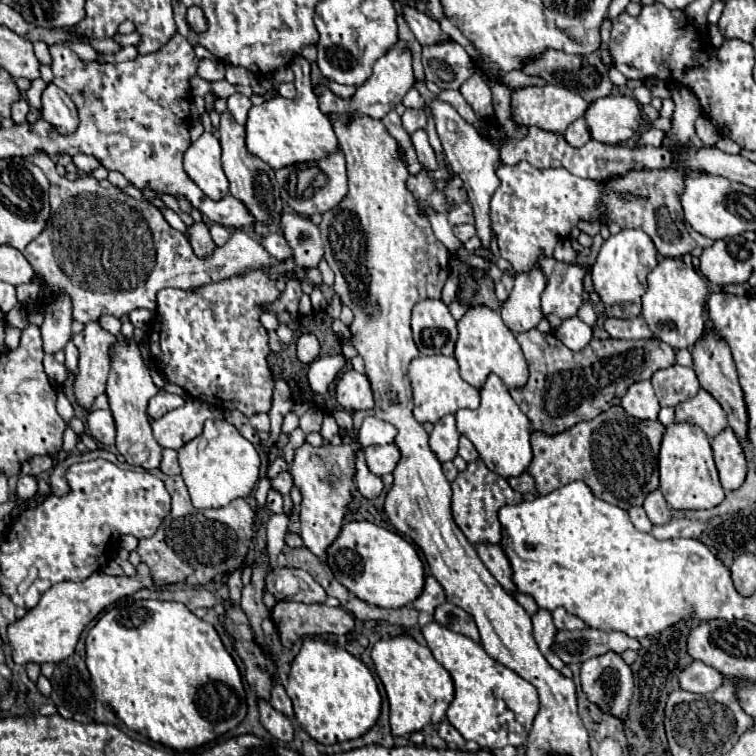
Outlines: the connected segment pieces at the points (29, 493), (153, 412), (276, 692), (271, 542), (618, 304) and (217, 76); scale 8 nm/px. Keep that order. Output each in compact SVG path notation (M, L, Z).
M23 475L23 477L19 477L19 481L17 481L17 499L27 501L27 499L35 497L37 489L39 489L39 487L37 487L37 479L35 479L33 475Z
M159 391L151 401L149 401L149 407L147 407L147 413L151 419L161 419L165 413L177 409L185 405L185 401L179 397L179 395L173 395L173 393L167 393L167 391Z
M277 681L275 683L275 687L273 687L273 693L271 693L271 705L279 711L279 713L283 713L285 717L293 717L293 709L291 709L291 699L287 697L287 693L285 693L285 689L283 689L283 685Z
M285 513L271 515L267 519L267 550L270 557L270 570L275 570L279 567L277 558L286 546L285 531L287 531L287 523L289 523L289 517Z
M623 229L611 235L599 249L593 265L593 287L611 317L633 319L641 313L641 297L647 289L647 273L657 265L657 249L647 233L639 229Z
M199 59L197 75L205 81L221 81L225 77L225 63L215 59Z

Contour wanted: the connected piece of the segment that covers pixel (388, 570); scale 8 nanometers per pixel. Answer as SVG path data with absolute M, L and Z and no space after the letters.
M369 521L345 523L335 543L327 549L327 563L335 579L353 595L385 609L411 605L425 587L425 567L415 547L401 535Z

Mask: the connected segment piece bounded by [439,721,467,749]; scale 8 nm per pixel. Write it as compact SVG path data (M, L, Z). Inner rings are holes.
M441 721L441 725L439 725L439 735L441 735L449 745L459 747L459 749L463 749L465 743L467 743L467 741L461 737L461 733L459 733L453 725L449 725L449 721Z

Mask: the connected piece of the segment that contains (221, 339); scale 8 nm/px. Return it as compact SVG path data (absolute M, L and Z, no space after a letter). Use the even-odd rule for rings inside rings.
M267 267L251 269L243 275L233 275L217 283L207 283L203 287L183 291L183 289L161 289L157 293L157 313L155 321L163 329L153 329L155 337L149 337L153 361L165 373L169 383L179 385L189 397L205 401L223 411L237 409L245 417L253 417L257 413L269 413L271 395L273 395L273 373L269 367L269 345L267 331L261 325L259 317L267 311L267 307L281 297L281 291L275 285L275 279L269 277Z

